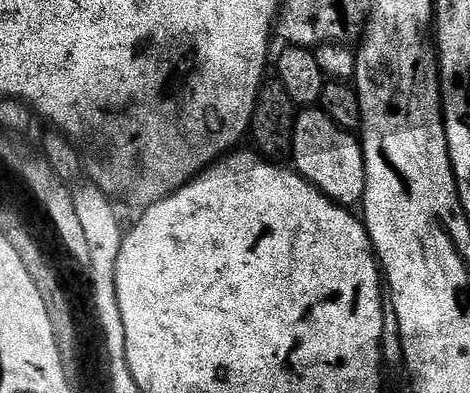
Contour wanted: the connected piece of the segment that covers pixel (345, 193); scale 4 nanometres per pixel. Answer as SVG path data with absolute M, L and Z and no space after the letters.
M321 108L303 109L295 117L292 166L321 194L327 194L338 205L354 208L361 203L366 187L361 141L351 131L333 122Z

